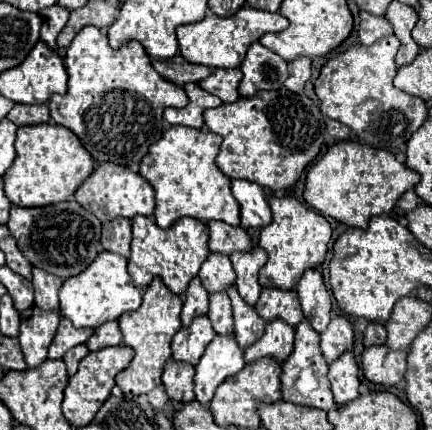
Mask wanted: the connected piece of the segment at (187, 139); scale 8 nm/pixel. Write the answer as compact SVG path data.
M172 126L162 134L162 140L150 146L150 152L142 158L140 174L156 192L154 220L158 226L168 228L182 216L192 216L198 220L222 220L230 226L240 224L238 202L230 192L230 178L222 174L214 162L220 144L222 138L210 130Z

